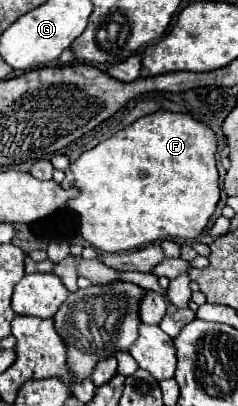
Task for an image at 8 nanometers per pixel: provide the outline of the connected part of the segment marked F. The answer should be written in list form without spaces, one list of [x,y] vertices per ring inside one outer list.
[[[157,110],[149,116],[143,116],[139,120],[135,120],[131,126],[119,130],[115,136],[111,136],[109,140],[97,144],[95,148],[83,152],[67,170],[65,170],[65,180],[61,182],[61,186],[73,186],[79,190],[79,194],[67,202],[69,210],[75,210],[79,214],[79,234],[83,236],[83,240],[87,240],[91,246],[115,254],[115,252],[127,252],[127,250],[137,250],[143,248],[143,244],[153,244],[157,240],[167,240],[167,238],[197,238],[203,228],[207,226],[211,214],[215,212],[215,206],[219,202],[219,174],[215,168],[215,152],[217,152],[217,138],[213,134],[213,130],[197,120],[193,120],[189,114],[173,114],[167,110]]]

